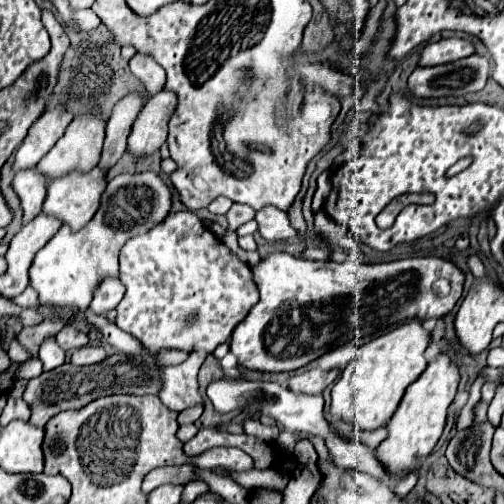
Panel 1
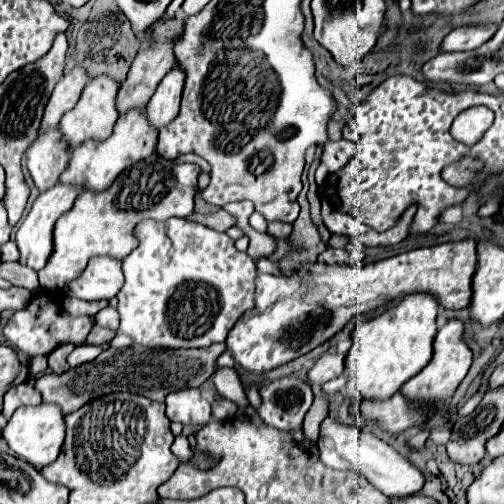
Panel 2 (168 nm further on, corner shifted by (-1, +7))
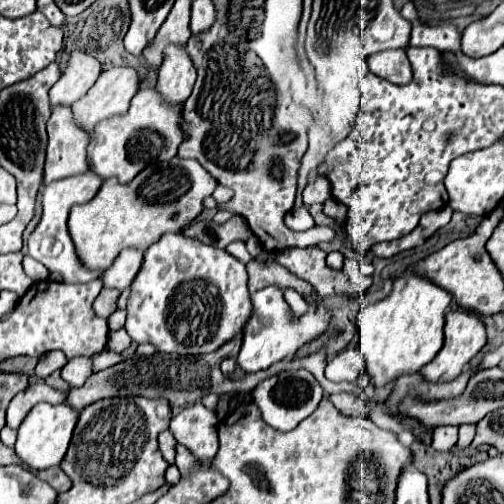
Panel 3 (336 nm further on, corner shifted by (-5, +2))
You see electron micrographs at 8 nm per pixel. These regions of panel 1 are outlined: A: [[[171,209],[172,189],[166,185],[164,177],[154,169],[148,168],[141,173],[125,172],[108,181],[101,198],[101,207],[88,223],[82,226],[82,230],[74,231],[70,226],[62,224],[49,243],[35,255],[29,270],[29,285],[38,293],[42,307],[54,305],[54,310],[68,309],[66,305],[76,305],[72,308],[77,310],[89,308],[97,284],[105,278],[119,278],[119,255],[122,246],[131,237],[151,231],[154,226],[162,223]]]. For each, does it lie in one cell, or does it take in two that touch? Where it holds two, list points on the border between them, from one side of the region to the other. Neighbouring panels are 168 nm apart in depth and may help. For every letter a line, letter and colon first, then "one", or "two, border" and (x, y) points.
A: one

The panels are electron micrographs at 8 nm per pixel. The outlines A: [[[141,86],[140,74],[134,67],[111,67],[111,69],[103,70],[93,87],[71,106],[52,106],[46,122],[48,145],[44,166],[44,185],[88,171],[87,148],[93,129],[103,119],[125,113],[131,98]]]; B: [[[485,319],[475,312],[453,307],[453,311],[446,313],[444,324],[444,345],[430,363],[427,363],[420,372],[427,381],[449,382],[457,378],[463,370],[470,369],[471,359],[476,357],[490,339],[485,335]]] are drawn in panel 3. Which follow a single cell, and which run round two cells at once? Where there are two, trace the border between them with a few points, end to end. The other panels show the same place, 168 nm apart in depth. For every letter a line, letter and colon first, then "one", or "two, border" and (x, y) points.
A: two, border (70, 106), (69, 108), (72, 111), (74, 120), (90, 135)
B: one

